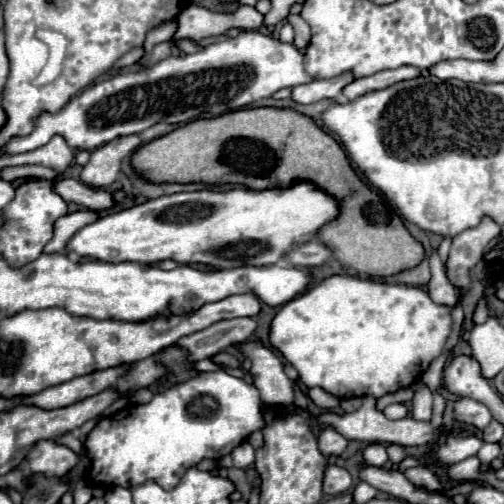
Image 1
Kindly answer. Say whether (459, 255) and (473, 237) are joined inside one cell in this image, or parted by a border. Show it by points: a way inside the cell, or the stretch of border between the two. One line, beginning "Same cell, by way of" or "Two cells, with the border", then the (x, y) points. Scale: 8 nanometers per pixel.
Same cell, by way of (464, 245)

